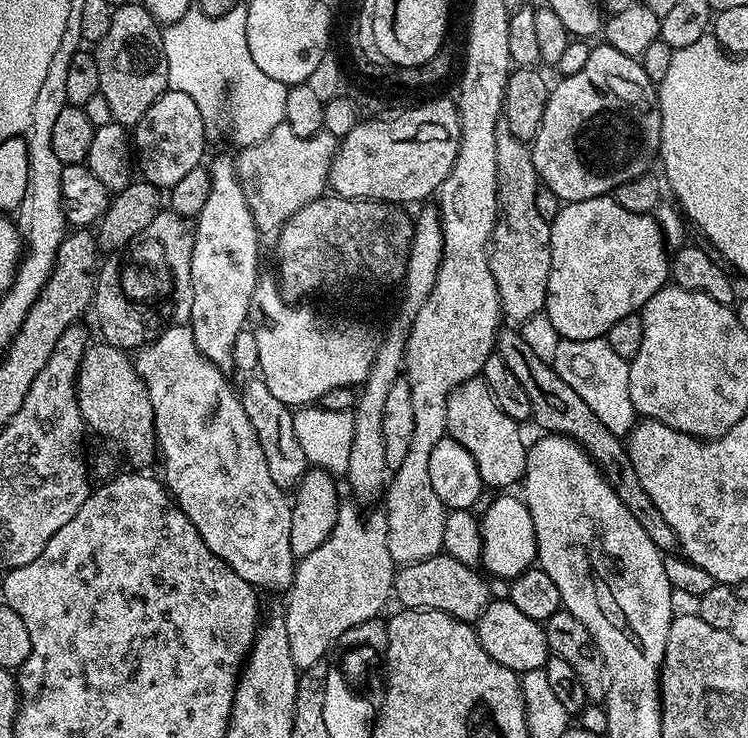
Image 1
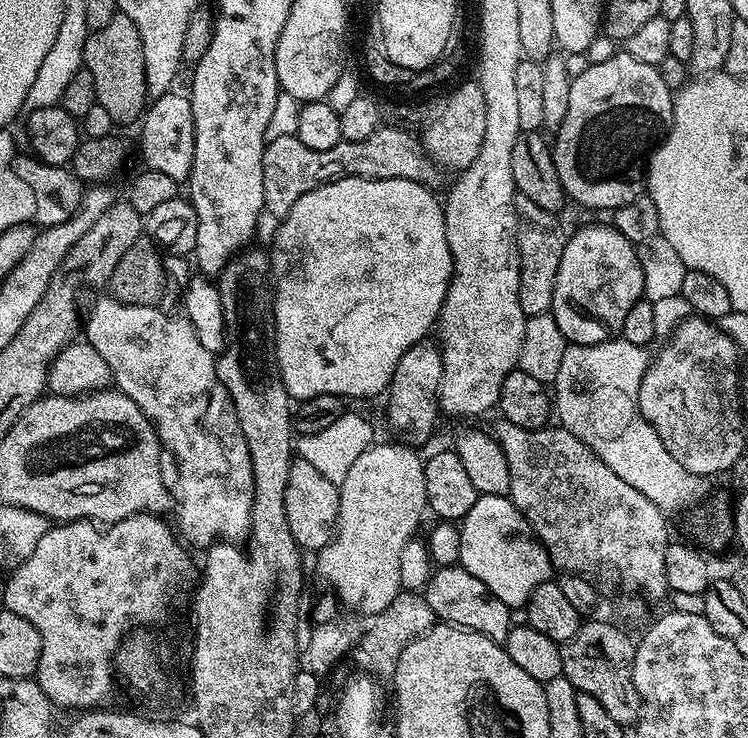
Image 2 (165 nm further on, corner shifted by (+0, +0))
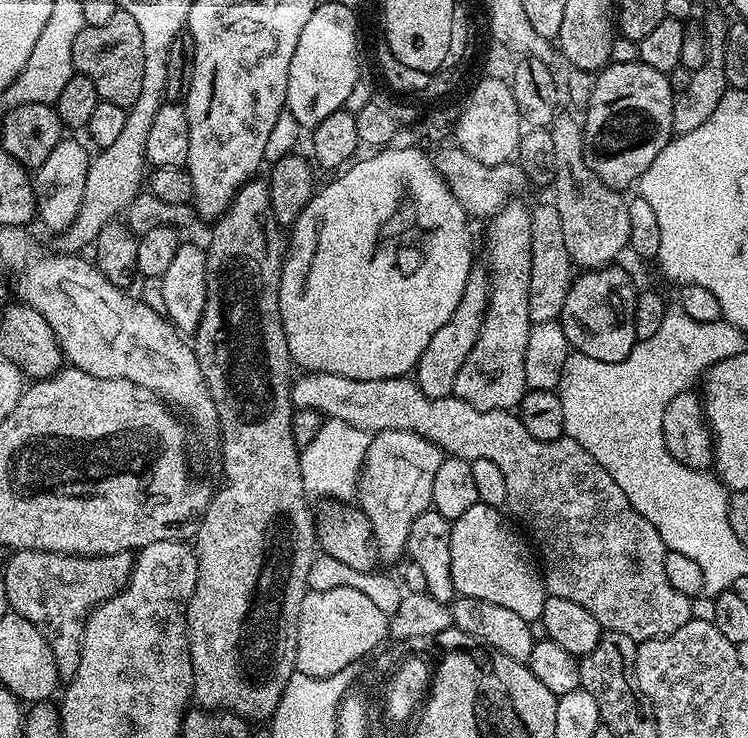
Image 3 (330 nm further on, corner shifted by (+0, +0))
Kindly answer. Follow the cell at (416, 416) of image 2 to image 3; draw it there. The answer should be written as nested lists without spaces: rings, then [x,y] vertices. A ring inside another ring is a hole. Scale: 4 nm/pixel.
[[[473,267],[470,278],[466,282],[466,290],[458,302],[458,310],[450,314],[450,322],[430,338],[430,346],[422,350],[420,361],[414,369],[416,385],[426,394],[426,398],[446,398],[453,395],[454,378],[458,378],[458,370],[462,370],[462,362],[470,358],[470,350],[474,350],[474,342],[478,342],[480,327],[488,309],[488,273],[483,267]]]

